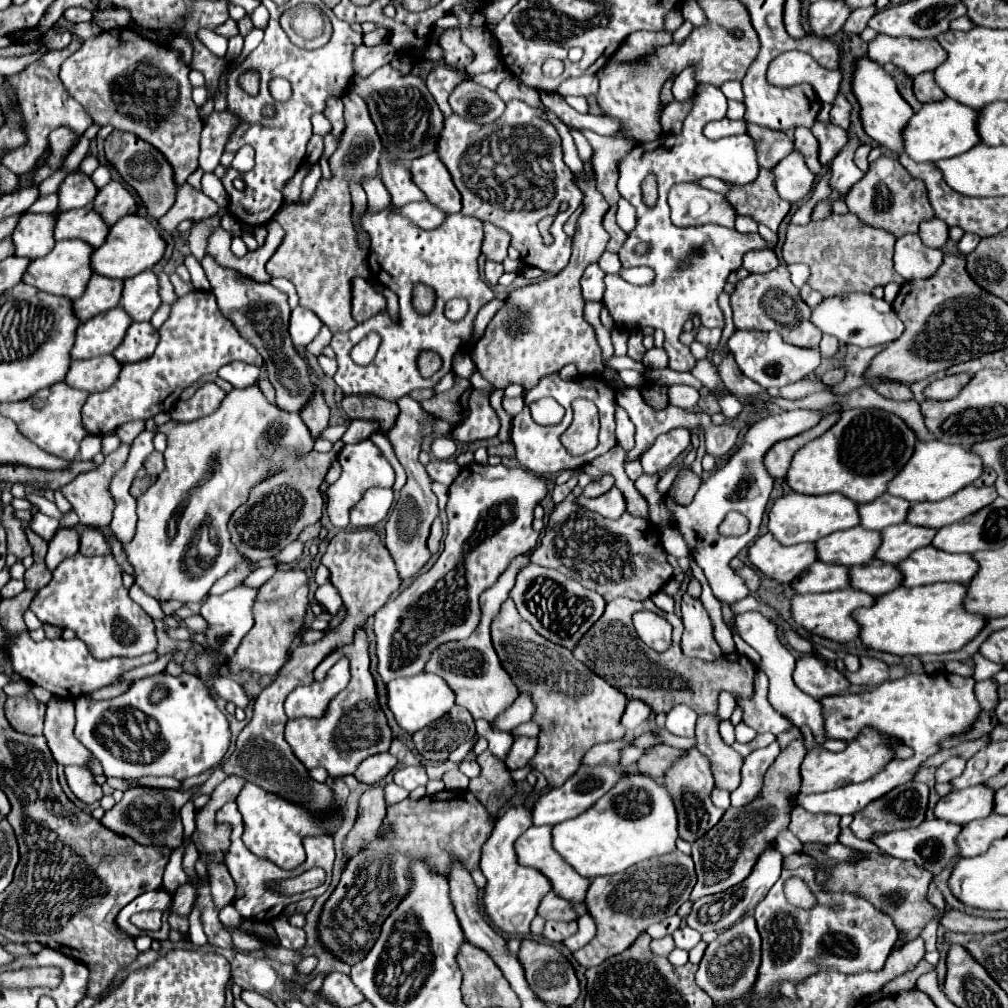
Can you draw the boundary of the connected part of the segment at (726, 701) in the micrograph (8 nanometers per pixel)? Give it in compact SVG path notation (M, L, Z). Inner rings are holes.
M721 692L719 694L719 718L721 720L727 720L733 714L735 706L737 706L735 704L735 698L729 692Z

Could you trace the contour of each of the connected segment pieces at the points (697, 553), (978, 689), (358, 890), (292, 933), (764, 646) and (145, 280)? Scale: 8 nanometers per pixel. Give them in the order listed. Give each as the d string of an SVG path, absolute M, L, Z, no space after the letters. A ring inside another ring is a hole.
M793 410L793 412L781 412L781 414L765 416L763 420L759 420L757 424L753 424L747 430L741 446L731 452L725 466L711 472L711 476L701 484L701 488L697 490L697 494L689 506L679 506L671 496L665 498L665 504L667 504L667 510L671 514L671 522L673 522L675 530L687 542L691 558L703 570L703 574L705 574L705 578L713 590L713 596L719 602L733 606L735 602L743 600L749 594L743 580L729 568L729 562L759 532L763 512L765 512L765 506L769 502L769 494L773 490L773 476L767 472L765 462L763 462L767 450L783 438L793 438L793 436L813 428L817 424L817 420L821 420L821 418L823 418L823 414L817 410ZM731 510L741 512L749 520L749 532L745 536L729 538L729 536L723 536L719 532L719 524L725 520L725 516Z
M991 678L975 684L975 696L977 696L977 702L983 710L995 710L995 706L999 704L997 684Z
M443 790L417 802L407 798L389 806L383 824L393 824L395 832L385 840L373 840L367 852L351 858L337 888L323 904L317 930L325 950L349 966L363 960L379 938L387 912L391 912L391 908L399 904L399 896L407 892L407 864L413 858L427 858L437 872L447 874L451 858L461 858L467 870L477 868L481 848L495 824L491 818L487 808L469 790Z
M281 914L275 920L271 920L275 932L280 940L280 945L289 950L301 950L305 944L305 932L301 928L293 928L287 918Z
M751 610L751 612L743 612L743 614L733 614L733 622L731 622L731 628L749 644L753 646L755 650L759 650L761 654L761 670L769 676L769 702L771 706L783 714L787 720L791 720L795 726L807 726L811 728L813 736L815 736L815 742L817 744L823 744L823 716L819 712L819 702L811 696L807 696L805 692L801 692L791 674L793 674L793 668L795 668L795 656L787 650L785 644L781 644L779 636L777 636L777 628L757 610Z
M151 270L125 280L119 306L131 316L133 322L151 320L159 304L161 298L157 294L157 276Z

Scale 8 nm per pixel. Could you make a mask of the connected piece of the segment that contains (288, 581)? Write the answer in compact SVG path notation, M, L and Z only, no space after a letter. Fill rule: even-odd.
M277 570L277 574L267 580L259 590L253 604L253 628L241 640L235 656L229 662L231 674L241 672L263 672L275 674L289 660L289 648L297 638L301 626L305 624L307 612L307 592L309 582L303 570Z

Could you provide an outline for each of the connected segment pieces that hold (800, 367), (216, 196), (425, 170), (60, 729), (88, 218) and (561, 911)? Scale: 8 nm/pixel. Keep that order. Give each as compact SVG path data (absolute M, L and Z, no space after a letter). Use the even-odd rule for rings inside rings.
M735 330L735 334L727 342L729 350L735 356L737 366L741 372L757 382L763 388L781 388L791 382L797 382L817 370L821 364L819 350L815 348L797 348L789 342L785 342L777 332L759 332L759 330ZM769 370L769 372L767 372Z
M205 172L201 180L201 190L205 196L209 196L213 202L217 202L221 208L227 206L227 194L221 184L221 180L213 172Z
M435 152L415 158L409 170L413 182L419 184L419 190L427 196L429 204L433 204L445 214L461 210L461 194L455 188L451 174L443 166L443 162L435 156Z
M53 696L47 702L47 716L43 736L53 752L53 758L59 766L87 766L93 754L75 738L73 734L75 714L73 700L63 700Z
M89 206L71 210L71 212L59 212L55 222L55 240L67 240L67 238L79 238L93 248L99 248L107 236L109 228L103 224L101 216L95 214Z
M547 892L537 908L537 914L543 920L577 920L575 912L571 910L571 904L567 904L567 900L559 898L555 892Z

